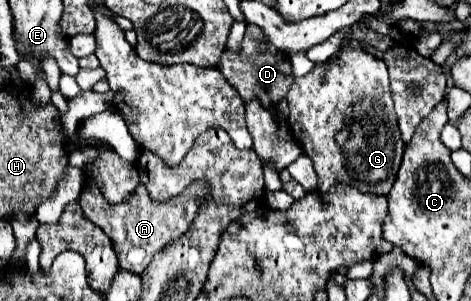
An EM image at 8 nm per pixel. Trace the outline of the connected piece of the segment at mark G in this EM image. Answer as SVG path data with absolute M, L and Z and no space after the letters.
M341 48L335 60L331 62L327 60L325 64L315 64L315 68L307 76L295 78L287 94L287 102L289 102L289 118L287 118L289 130L293 134L293 140L299 142L303 152L315 164L315 172L319 176L319 192L327 192L333 184L341 182L341 184L351 184L359 192L371 192L383 196L389 194L403 158L405 144L397 128L387 66L383 60L375 58L365 50Z

